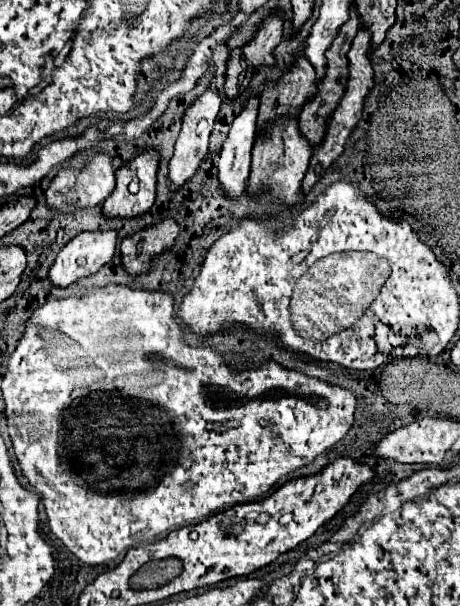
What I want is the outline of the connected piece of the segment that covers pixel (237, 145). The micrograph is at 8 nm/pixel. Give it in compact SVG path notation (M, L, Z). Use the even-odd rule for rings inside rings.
M251 96L241 112L229 126L229 134L223 142L219 154L219 182L227 196L241 196L247 184L249 166L251 166L251 150L257 132L257 110L259 110L259 96Z

